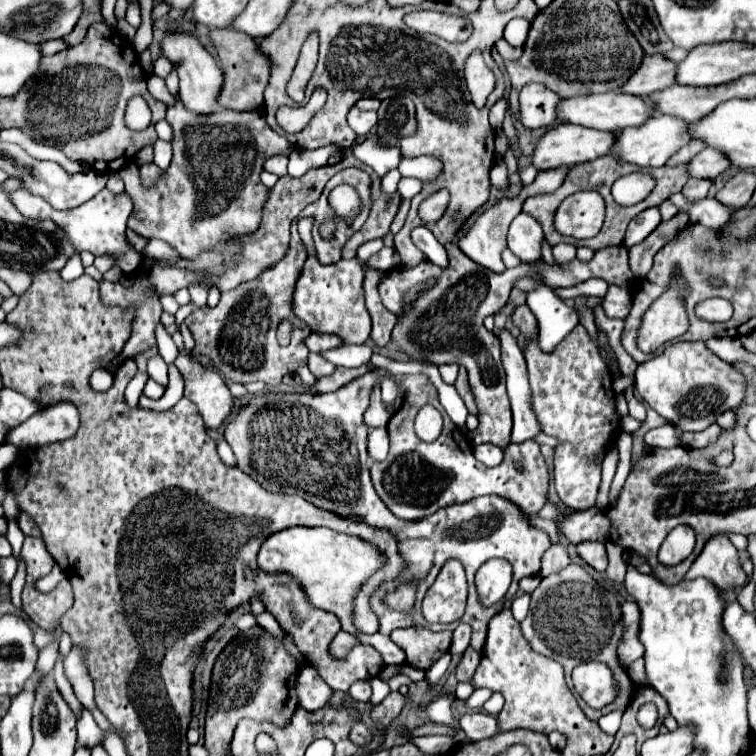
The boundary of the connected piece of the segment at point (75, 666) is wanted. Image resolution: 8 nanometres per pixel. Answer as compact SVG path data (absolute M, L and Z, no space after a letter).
M77 645L71 647L69 655L65 657L65 675L67 675L69 683L71 683L77 699L81 701L83 707L87 707L91 711L91 715L97 721L97 725L101 729L111 729L111 731L119 733L115 727L111 727L111 723L105 719L105 715L95 705L95 699L93 699L93 681L89 677L87 667L85 667L83 655L85 655L85 649L83 647L77 647Z

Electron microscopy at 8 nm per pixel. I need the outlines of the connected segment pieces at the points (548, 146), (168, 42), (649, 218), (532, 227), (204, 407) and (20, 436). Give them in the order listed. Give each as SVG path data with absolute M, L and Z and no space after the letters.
M561 123L553 129L549 129L537 143L537 149L533 153L533 165L543 171L543 169L555 169L561 165L575 165L575 163L587 163L597 157L609 155L611 147L615 145L615 135L613 131L597 131L597 129L587 129L571 123Z
M169 29L163 35L161 51L163 51L161 55L167 57L175 65L175 69L177 69L177 75L179 75L179 99L181 99L181 103L189 111L193 111L193 113L201 113L201 115L215 113L219 109L219 105L215 103L215 95L219 93L219 87L223 83L223 73L219 69L219 65L215 63L215 59L199 43L199 39L189 35L189 33L183 33L179 29Z
M649 207L641 211L635 219L631 219L625 235L625 245L637 245L641 243L649 233L653 233L662 221L661 214L657 207Z
M521 211L511 227L509 227L509 249L527 263L533 263L541 259L541 239L543 239L543 229L539 227L539 221L531 217L529 213Z
M179 355L175 359L175 365L185 379L185 397L189 397L197 405L205 425L223 425L223 421L233 411L233 401L221 377L191 361L187 355Z
M59 401L31 415L25 423L13 427L7 443L17 447L47 445L69 439L79 425L75 425L75 407L69 401Z

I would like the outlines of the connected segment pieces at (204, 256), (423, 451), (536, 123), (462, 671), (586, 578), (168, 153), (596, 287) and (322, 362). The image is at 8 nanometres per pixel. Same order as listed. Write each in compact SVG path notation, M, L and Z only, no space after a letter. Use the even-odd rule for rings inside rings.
M345 151L345 157L341 159L341 163L337 163L333 167L331 165L325 165L325 167L319 167L319 169L311 169L303 177L291 177L291 175L279 177L279 181L275 183L275 187L269 191L269 197L267 197L265 207L263 207L261 225L259 225L257 231L253 231L249 235L233 237L229 241L221 241L211 251L203 251L195 259L167 261L167 265L171 269L165 269L165 261L163 259L157 259L155 265L147 273L149 287L155 291L157 297L161 297L163 293L173 295L175 291L179 291L183 287L189 287L193 283L205 283L207 287L213 287L215 285L215 287L219 287L221 293L225 293L225 291L237 287L243 281L255 279L261 271L265 271L271 265L275 265L285 255L285 249L289 245L289 227L291 227L291 221L309 203L313 203L313 201L317 201L321 197L321 191L323 191L325 183L335 173L339 173L341 169L347 169L347 167L357 167L357 169L363 169L363 171L371 173L371 167L369 165L361 163L351 151Z
M403 375L401 383L405 387L405 397L401 409L389 419L389 439L391 449L385 461L371 463L371 479L373 487L399 519L423 519L433 515L435 511L453 505L465 503L479 495L499 495L523 509L527 515L537 515L541 507L547 503L549 489L549 471L545 459L535 441L525 441L519 445L509 445L505 449L505 457L497 467L485 467L473 457L471 443L461 437L461 429L449 419L443 405L439 403L437 389L429 383L425 375ZM423 405L433 405L443 413L443 433L433 441L421 441L413 431L415 415ZM397 419L401 419L397 427ZM521 467L521 469L519 469Z
M527 83L519 93L521 123L531 129L553 125L559 119L557 109L561 101L563 99L555 91L543 87L541 83Z
M467 647L467 651L463 653L463 657L457 665L457 671L455 671L455 677L459 683L465 683L471 679L471 675L475 673L475 667L479 665L479 659L481 659L481 653L475 651L473 647Z
M571 563L563 571L541 579L539 587L531 593L531 609L527 617L521 621L521 631L537 653L553 657L565 667L565 677L569 681L571 691L573 691L571 685L573 667L581 663L579 657L589 657L607 663L613 669L615 677L619 679L621 691L619 699L613 705L617 705L631 693L633 683L617 657L617 647L623 633L623 615L619 601L613 593L603 589L581 565Z
M157 141L153 145L154 159L153 162L159 169L167 169L172 160L172 146L165 141Z
M589 279L579 285L569 287L569 289L559 289L557 295L561 299L573 299L577 295L595 295L595 297L605 297L607 293L608 284L601 279Z
M308 356L307 366L315 377L325 377L335 371L335 366L321 356Z

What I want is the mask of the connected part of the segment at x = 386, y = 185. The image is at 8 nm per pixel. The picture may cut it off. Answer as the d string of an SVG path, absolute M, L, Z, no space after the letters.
M393 169L391 173L387 173L387 175L381 179L381 191L383 191L383 193L395 193L399 179L401 179L399 171Z

